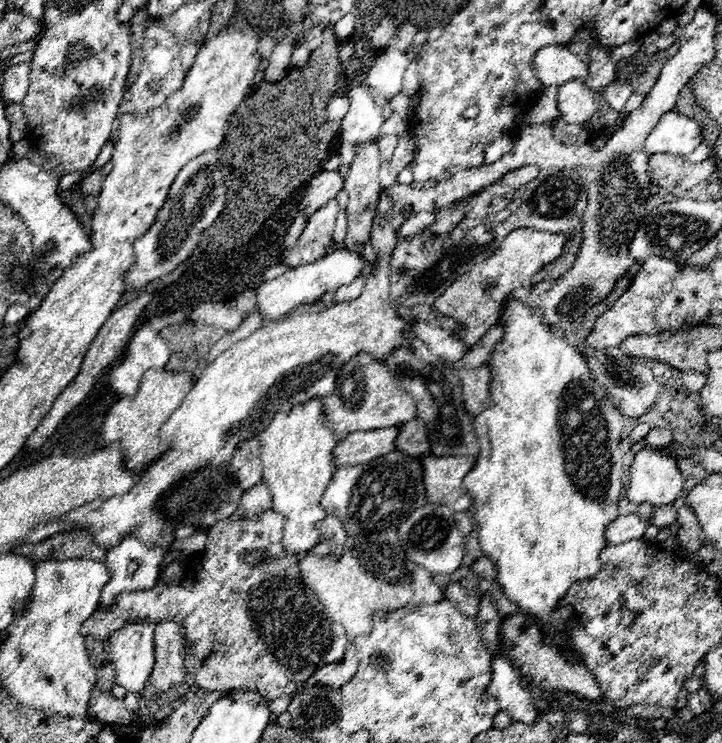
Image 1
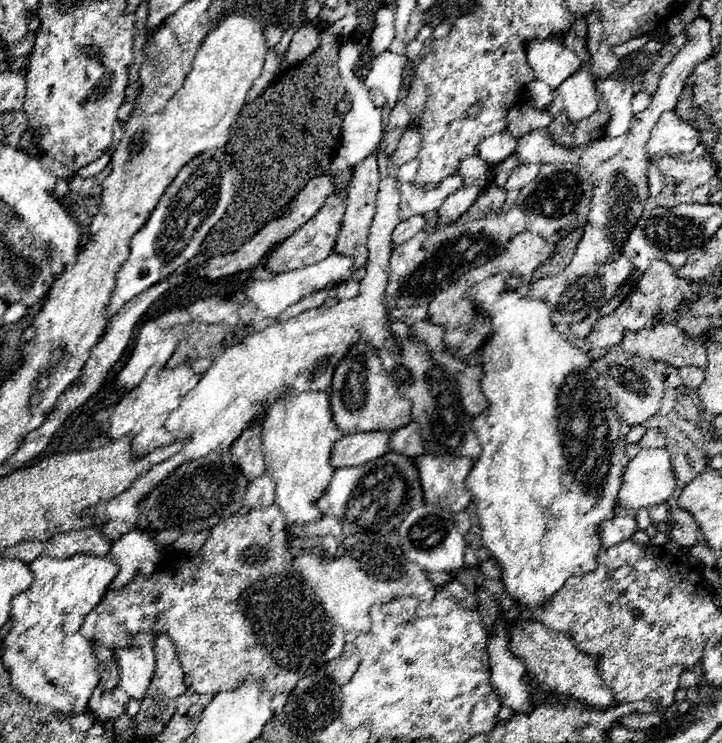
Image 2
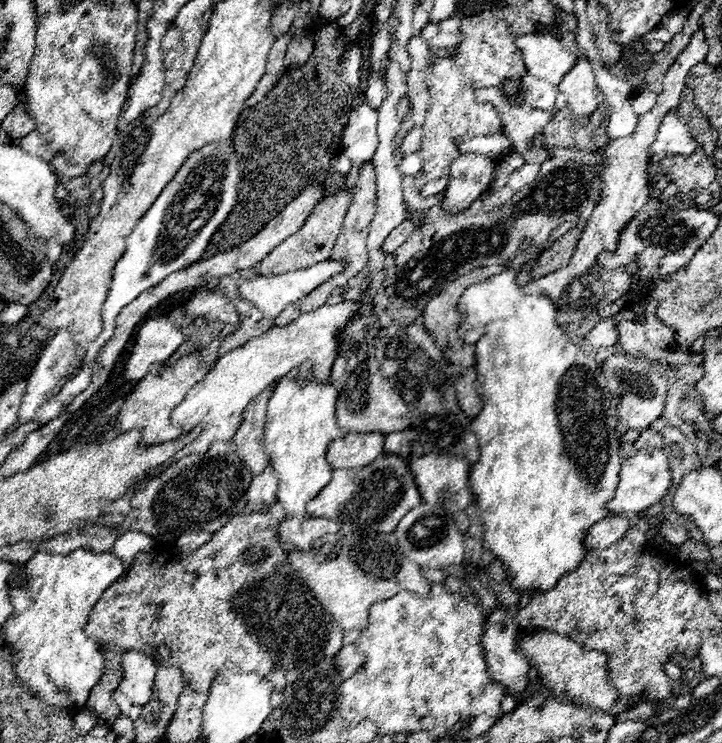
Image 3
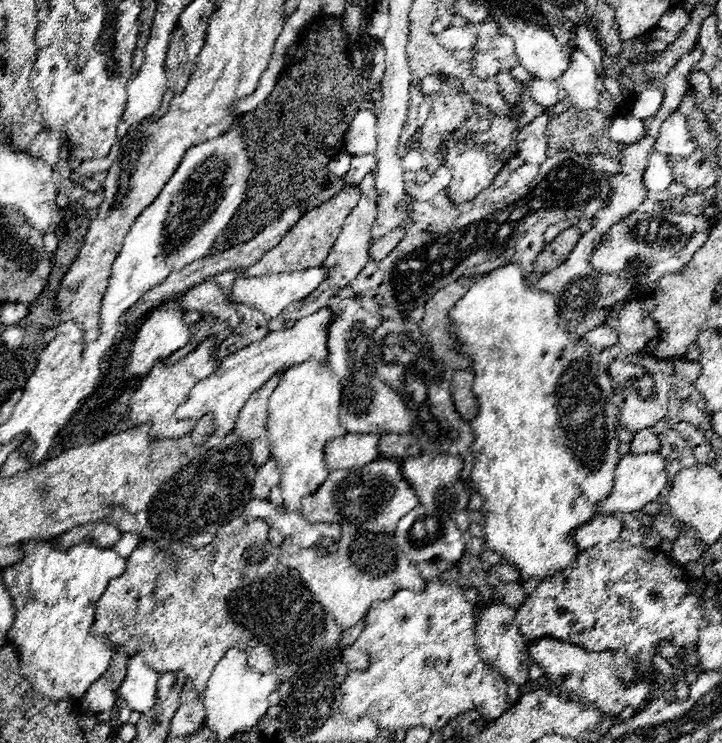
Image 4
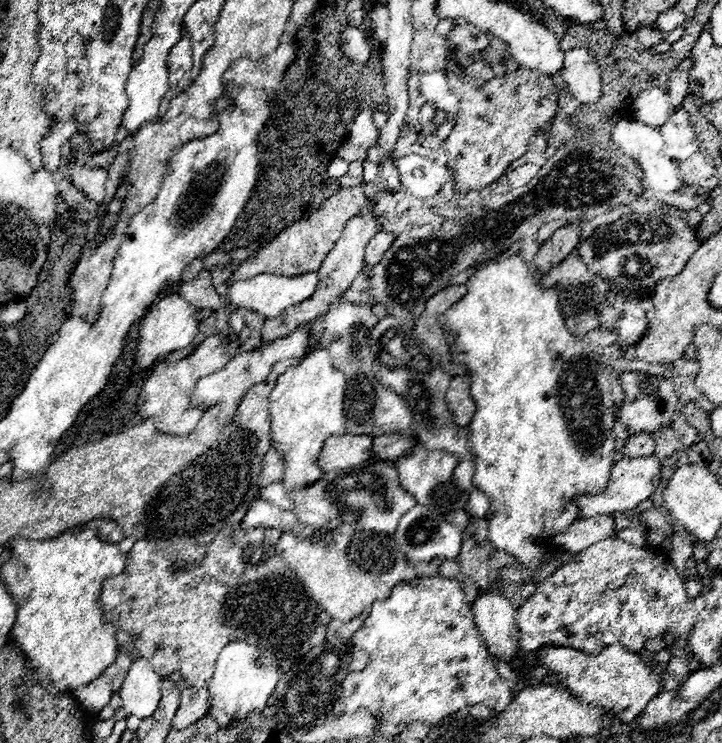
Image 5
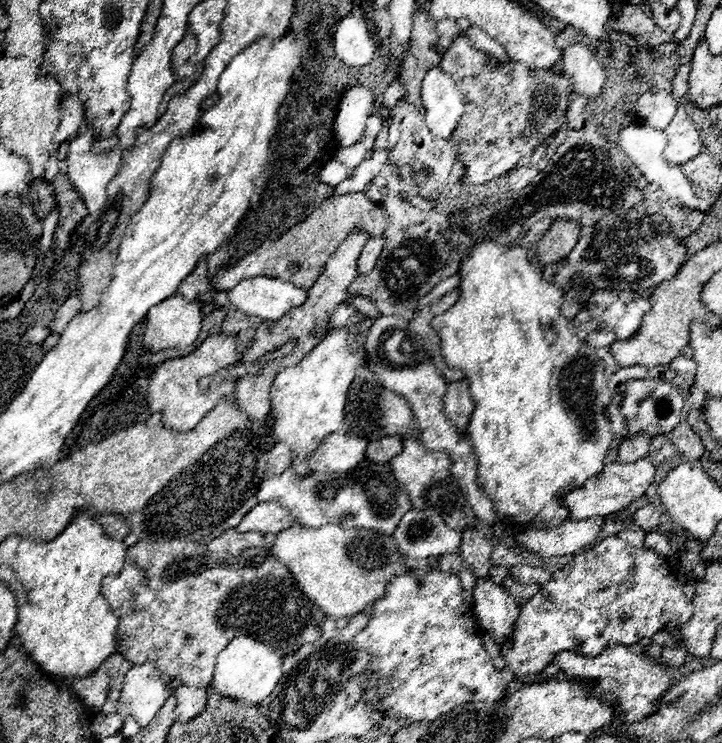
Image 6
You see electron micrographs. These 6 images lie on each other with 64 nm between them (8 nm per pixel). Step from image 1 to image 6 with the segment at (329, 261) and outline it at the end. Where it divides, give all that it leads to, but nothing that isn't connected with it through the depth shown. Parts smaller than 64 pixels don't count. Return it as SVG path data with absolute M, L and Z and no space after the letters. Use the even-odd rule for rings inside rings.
M268 276L246 278L228 292L230 304L248 316L262 320L278 320L292 306L300 306L308 298L308 290L292 282Z

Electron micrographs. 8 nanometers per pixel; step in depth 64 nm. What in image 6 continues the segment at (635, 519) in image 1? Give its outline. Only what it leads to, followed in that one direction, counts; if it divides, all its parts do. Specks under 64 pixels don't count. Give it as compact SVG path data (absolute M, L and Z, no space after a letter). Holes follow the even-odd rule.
M594 516L582 522L566 522L560 528L530 528L530 530L518 530L518 542L538 552L540 556L574 556L578 550L590 546L596 542L600 530L604 528L604 518Z

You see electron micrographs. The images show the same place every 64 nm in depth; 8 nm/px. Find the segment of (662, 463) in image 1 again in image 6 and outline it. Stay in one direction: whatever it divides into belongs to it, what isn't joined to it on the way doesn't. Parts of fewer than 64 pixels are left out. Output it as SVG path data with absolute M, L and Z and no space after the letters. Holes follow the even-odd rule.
M640 458L636 462L612 462L606 464L602 476L598 480L588 480L582 488L572 490L570 494L566 494L562 498L562 504L566 504L570 508L570 520L578 522L578 520L586 520L592 516L606 516L618 510L624 510L626 506L630 506L634 500L642 498L648 490L648 486L654 482L654 462L650 458Z

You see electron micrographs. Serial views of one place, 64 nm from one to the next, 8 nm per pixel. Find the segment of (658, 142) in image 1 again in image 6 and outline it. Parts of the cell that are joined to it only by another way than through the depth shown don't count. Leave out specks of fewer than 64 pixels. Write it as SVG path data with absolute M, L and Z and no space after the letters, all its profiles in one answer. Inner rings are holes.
M682 100L678 104L676 116L664 130L664 134L668 138L666 156L670 158L670 162L684 164L702 152L702 140L700 140L696 124L686 114L686 104L688 104L688 100Z

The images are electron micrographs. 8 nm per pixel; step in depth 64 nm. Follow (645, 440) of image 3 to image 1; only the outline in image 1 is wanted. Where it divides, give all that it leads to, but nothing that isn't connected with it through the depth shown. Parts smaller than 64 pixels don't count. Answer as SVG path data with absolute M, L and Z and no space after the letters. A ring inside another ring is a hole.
M652 428L646 436L646 446L650 448L664 448L672 442L672 432L666 428Z

